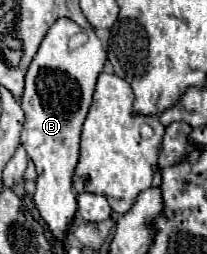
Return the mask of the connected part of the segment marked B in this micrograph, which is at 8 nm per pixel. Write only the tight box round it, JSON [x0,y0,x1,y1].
[21,18,106,238]

